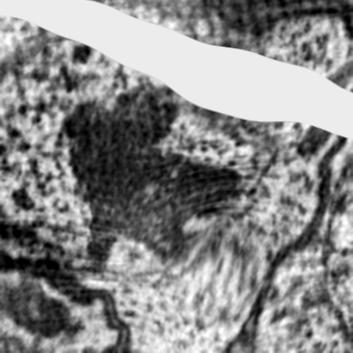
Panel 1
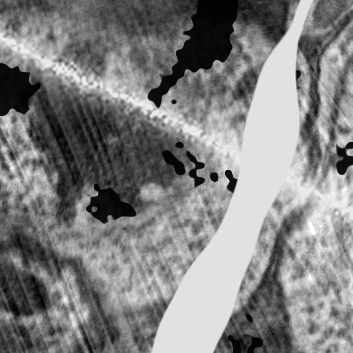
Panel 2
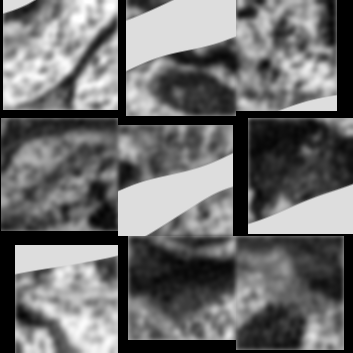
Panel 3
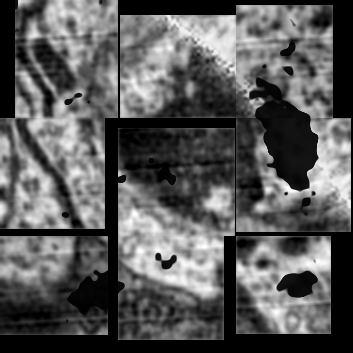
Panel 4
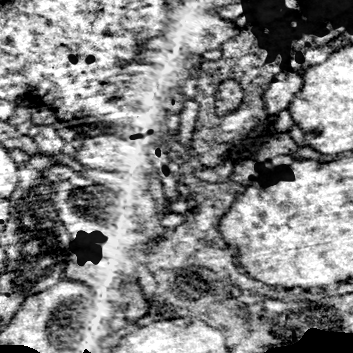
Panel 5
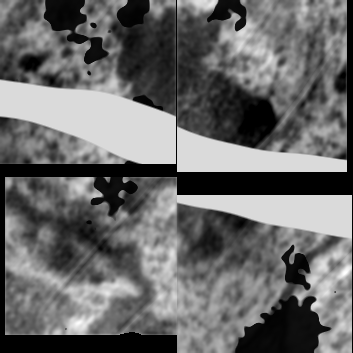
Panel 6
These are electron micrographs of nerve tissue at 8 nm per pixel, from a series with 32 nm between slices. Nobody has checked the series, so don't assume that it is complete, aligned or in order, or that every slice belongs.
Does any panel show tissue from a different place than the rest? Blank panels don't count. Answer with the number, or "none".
5

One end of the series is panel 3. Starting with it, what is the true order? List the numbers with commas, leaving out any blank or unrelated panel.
3, 2, 1, 6, 4

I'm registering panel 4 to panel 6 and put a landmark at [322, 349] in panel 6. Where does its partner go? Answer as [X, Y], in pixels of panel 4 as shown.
[38, 270]

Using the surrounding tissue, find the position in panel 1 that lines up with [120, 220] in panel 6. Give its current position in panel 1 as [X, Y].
[87, 270]

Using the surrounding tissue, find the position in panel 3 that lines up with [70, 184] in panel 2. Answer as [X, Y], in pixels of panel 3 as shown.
[265, 201]

